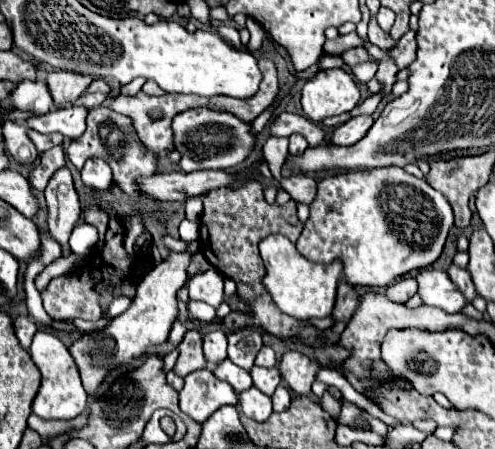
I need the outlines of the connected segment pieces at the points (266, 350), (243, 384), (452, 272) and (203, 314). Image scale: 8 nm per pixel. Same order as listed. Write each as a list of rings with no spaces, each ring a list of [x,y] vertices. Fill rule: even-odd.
[[[262,347],[260,349],[260,353],[258,353],[258,357],[256,357],[256,365],[258,367],[274,367],[276,365],[276,353],[272,351],[272,347]]]
[[[224,359],[220,365],[214,367],[214,375],[226,383],[230,383],[234,387],[234,391],[240,395],[242,391],[252,387],[252,379],[250,373],[240,369],[238,365],[234,365],[230,359]]]
[[[450,265],[450,269],[448,269],[448,277],[450,277],[452,283],[462,291],[462,295],[466,297],[468,303],[478,295],[476,289],[474,289],[474,285],[472,285],[470,273],[468,273],[466,269],[460,269],[460,267],[456,267],[456,265]]]
[[[188,301],[188,311],[194,319],[206,321],[206,323],[210,323],[216,317],[216,309],[210,307],[208,303],[202,303],[202,301]]]

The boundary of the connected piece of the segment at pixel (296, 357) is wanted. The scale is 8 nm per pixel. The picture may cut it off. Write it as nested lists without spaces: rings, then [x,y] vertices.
[[[288,351],[284,353],[278,369],[280,369],[282,381],[288,385],[292,393],[310,395],[310,385],[314,383],[314,377],[318,371],[318,365],[310,357],[302,355],[300,351]]]

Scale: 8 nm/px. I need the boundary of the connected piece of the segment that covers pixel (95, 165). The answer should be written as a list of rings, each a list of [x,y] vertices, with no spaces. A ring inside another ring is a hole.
[[[88,159],[82,169],[82,181],[90,189],[104,191],[112,185],[112,171],[102,159]]]

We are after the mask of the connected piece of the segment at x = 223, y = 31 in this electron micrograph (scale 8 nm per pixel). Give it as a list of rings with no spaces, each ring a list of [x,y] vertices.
[[[218,25],[218,27],[216,27],[216,33],[218,33],[224,41],[228,41],[230,45],[240,47],[240,35],[238,35],[238,29],[234,29],[234,27],[230,27],[230,25]]]

